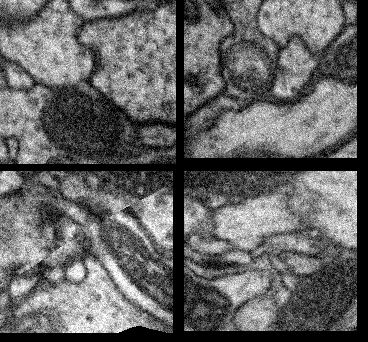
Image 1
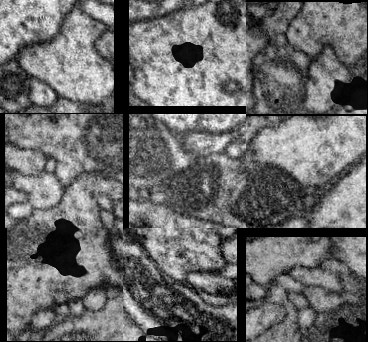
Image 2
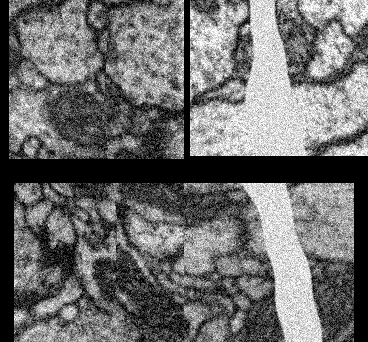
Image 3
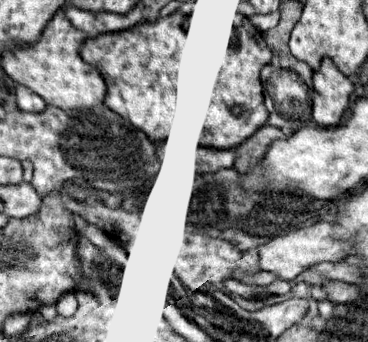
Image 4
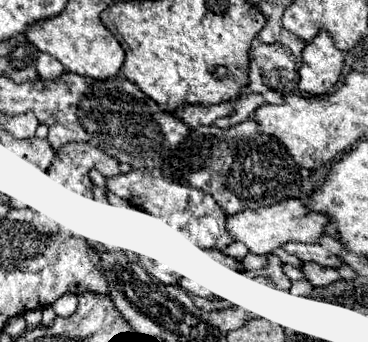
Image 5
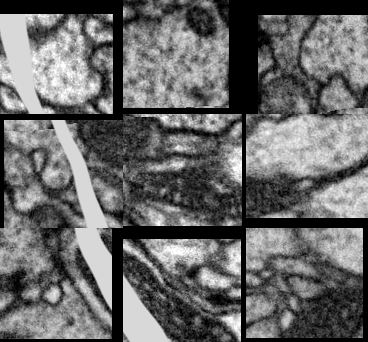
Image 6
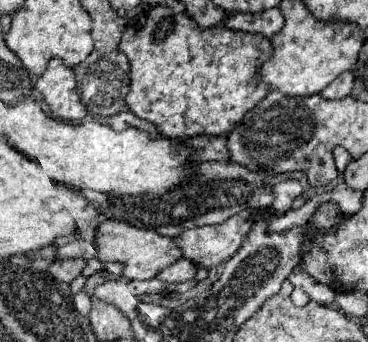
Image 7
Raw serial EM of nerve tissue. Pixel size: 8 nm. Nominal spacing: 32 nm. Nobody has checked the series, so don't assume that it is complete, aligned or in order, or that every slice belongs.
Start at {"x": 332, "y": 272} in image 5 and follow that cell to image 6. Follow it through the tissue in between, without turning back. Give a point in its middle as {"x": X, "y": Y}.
{"x": 307, "y": 289}

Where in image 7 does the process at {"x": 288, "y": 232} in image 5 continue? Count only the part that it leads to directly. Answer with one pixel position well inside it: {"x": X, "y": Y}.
{"x": 143, "y": 253}

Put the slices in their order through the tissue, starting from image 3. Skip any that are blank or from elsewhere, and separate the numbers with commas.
3, 7, 6, 1, 4, 2, 5

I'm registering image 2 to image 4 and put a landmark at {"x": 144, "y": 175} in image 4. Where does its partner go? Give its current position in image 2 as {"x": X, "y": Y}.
{"x": 168, "y": 169}

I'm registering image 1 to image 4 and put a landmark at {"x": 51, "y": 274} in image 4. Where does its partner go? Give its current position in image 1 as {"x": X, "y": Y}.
{"x": 32, "y": 252}

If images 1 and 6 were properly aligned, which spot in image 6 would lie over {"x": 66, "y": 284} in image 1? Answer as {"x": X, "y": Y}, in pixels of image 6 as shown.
{"x": 41, "y": 306}

